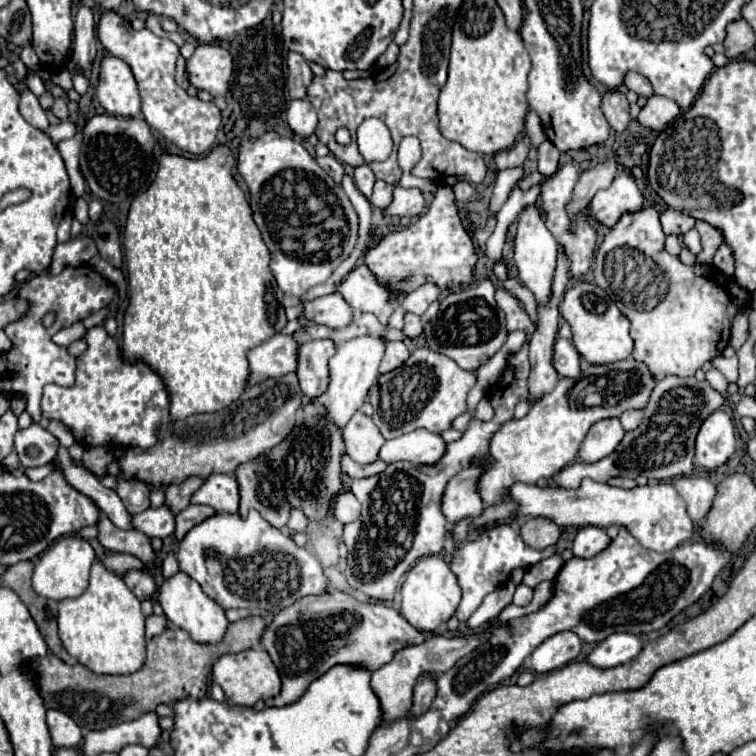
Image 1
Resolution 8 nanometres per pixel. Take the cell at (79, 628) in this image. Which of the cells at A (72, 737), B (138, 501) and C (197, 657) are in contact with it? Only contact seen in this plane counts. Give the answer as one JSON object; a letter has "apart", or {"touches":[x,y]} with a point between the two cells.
{"A":"apart","B":"apart","C":{"touches":[115,674]}}

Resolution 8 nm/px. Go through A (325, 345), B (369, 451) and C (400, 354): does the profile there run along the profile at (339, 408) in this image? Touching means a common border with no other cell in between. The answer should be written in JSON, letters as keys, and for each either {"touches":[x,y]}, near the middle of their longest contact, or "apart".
{"A":{"touches":[328,374]},"B":{"touches":[350,418]},"C":{"touches":[381,358]}}

